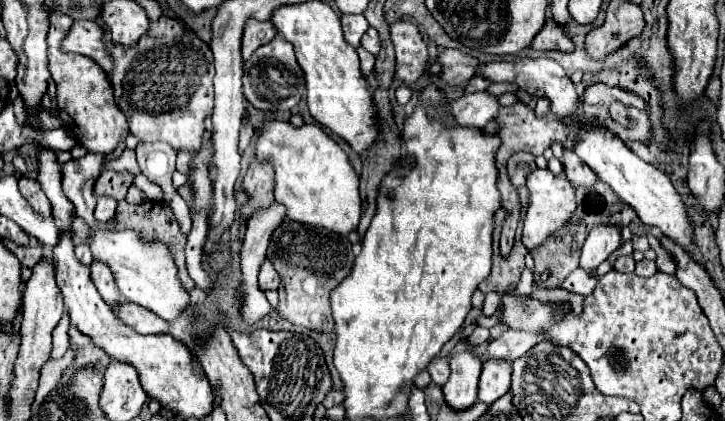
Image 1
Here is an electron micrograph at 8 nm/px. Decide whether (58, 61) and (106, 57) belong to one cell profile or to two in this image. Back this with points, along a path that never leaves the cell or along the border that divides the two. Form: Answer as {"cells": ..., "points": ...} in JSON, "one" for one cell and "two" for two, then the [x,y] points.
{"cells":"two","points":[[74,21],[68,36],[63,40],[62,51],[88,56],[101,66],[112,84],[116,105],[128,120],[130,132]]}

